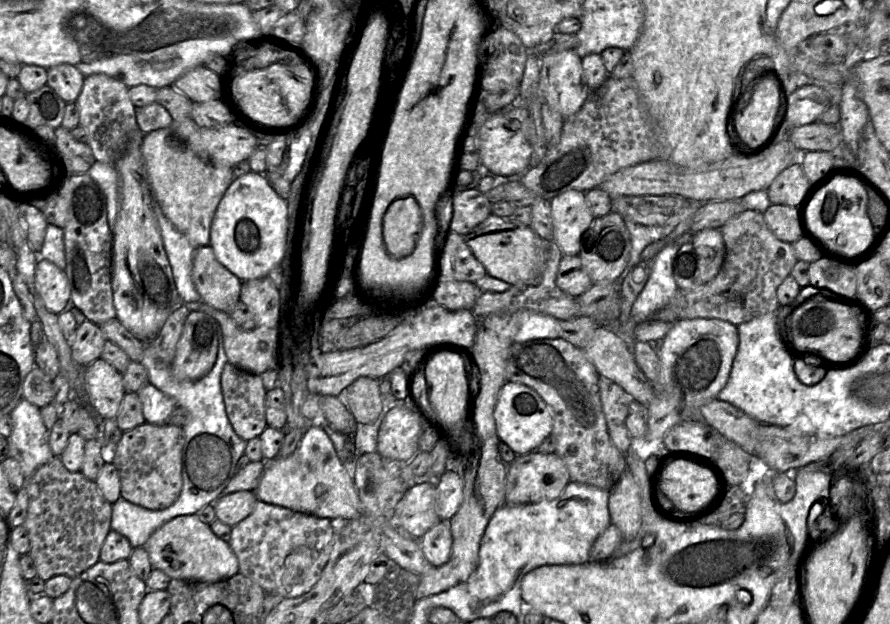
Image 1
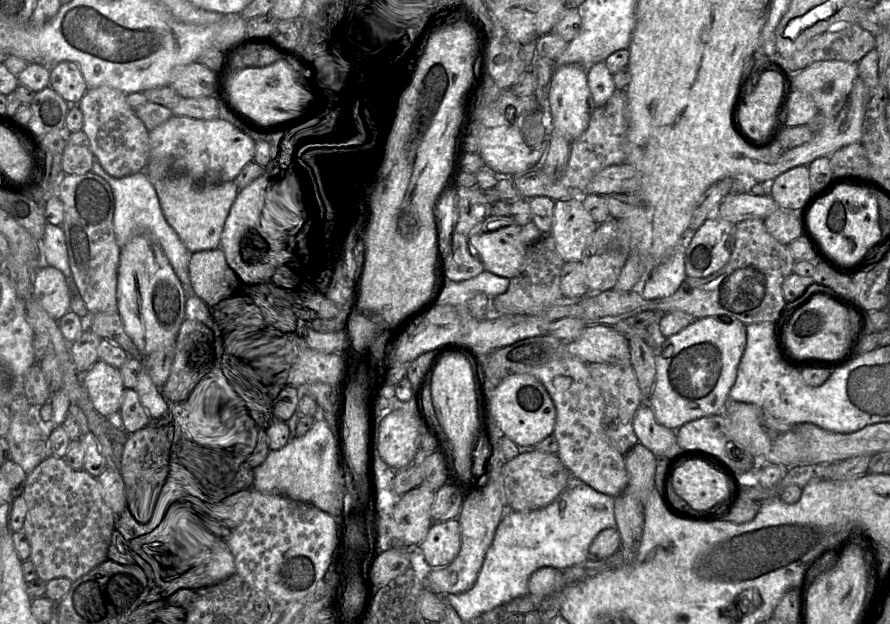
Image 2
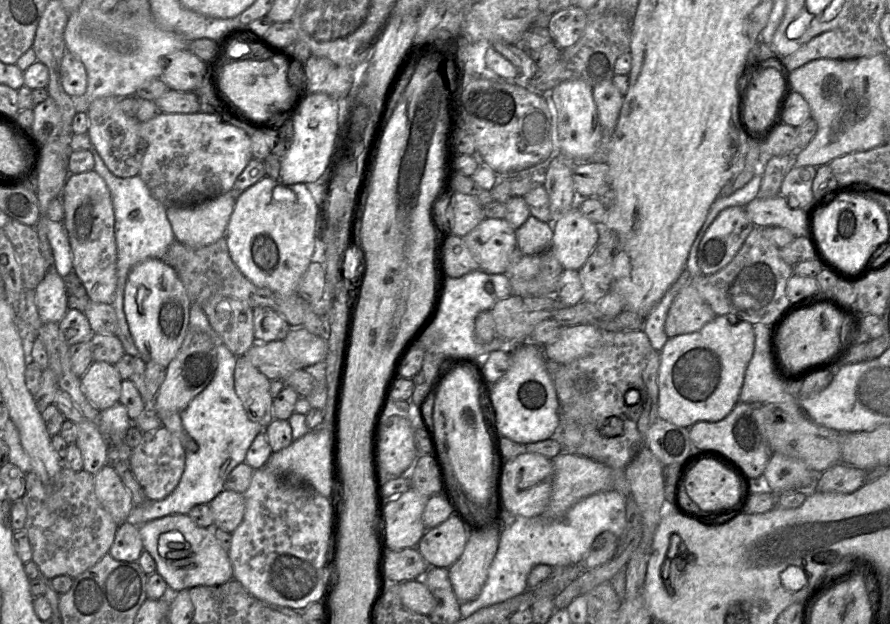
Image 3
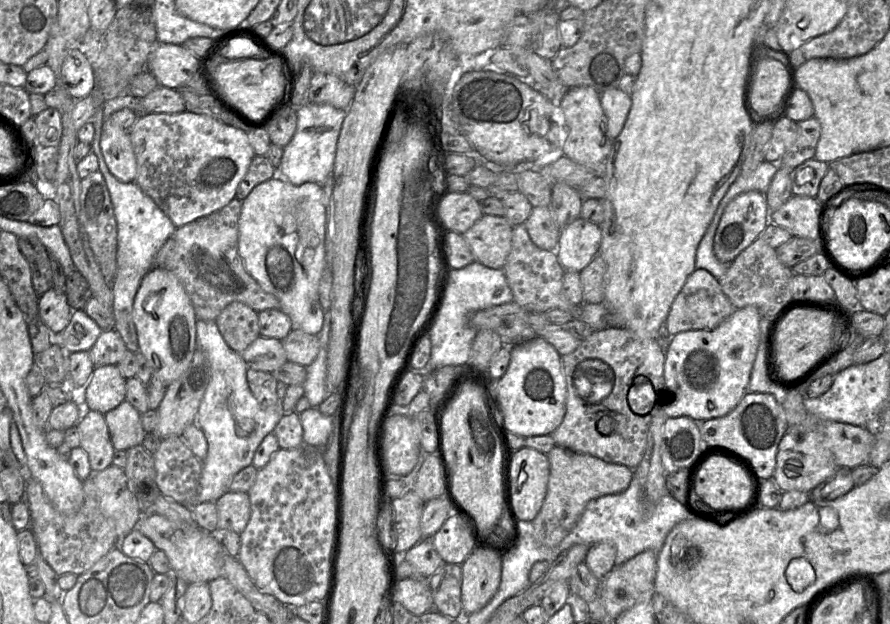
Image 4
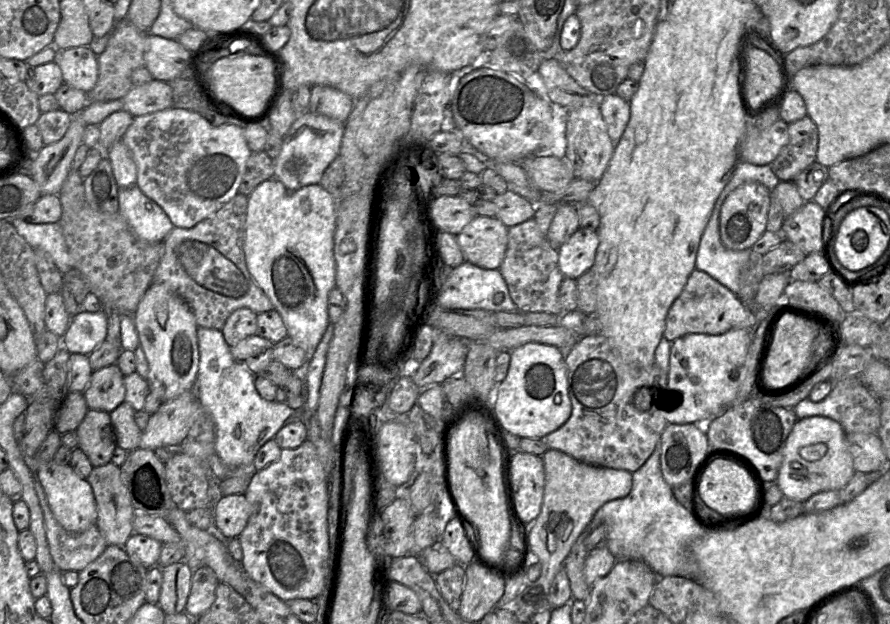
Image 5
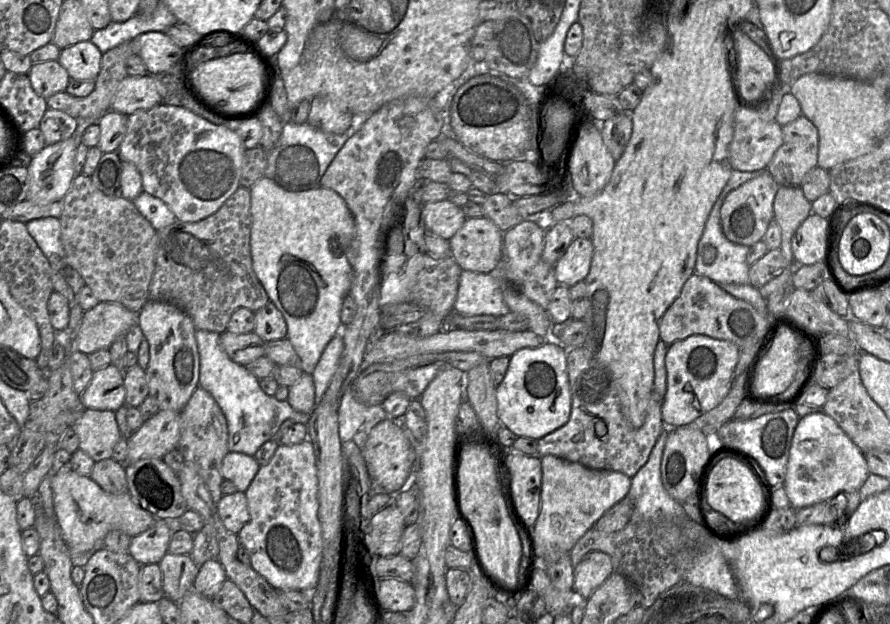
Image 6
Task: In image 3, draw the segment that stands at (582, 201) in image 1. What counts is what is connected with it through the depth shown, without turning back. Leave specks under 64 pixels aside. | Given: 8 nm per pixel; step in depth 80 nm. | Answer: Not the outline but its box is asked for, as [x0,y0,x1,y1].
[551,208,601,271]

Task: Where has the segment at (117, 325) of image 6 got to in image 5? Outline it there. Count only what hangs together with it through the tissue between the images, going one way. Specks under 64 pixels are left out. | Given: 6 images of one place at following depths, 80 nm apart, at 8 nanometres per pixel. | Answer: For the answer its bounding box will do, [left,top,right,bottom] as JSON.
[62,311,108,355]

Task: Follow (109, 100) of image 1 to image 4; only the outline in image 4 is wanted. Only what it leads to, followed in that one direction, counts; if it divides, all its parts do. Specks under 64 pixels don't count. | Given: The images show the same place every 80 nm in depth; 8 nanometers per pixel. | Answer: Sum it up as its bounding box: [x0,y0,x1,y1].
[100,118,137,183]

